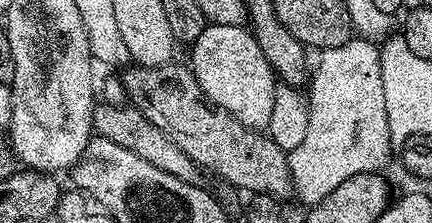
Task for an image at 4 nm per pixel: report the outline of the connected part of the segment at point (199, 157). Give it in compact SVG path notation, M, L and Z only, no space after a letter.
M131 65L131 70L120 78L129 105L156 124L156 128L160 128L160 132L164 132L164 136L168 136L172 144L176 144L176 148L180 148L199 167L208 168L232 185L254 194L270 194L279 200L291 197L287 151L281 150L265 133L250 130L227 110L214 105L200 88L189 65L174 65Z

